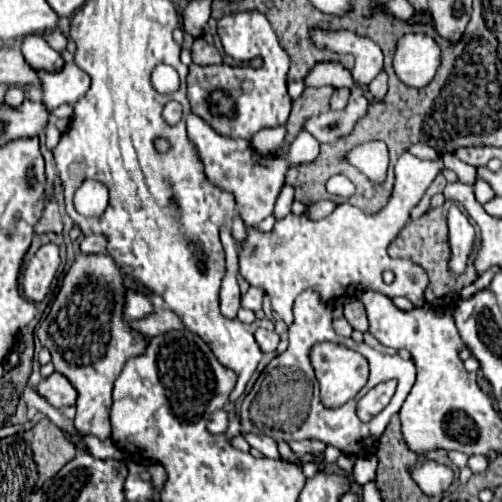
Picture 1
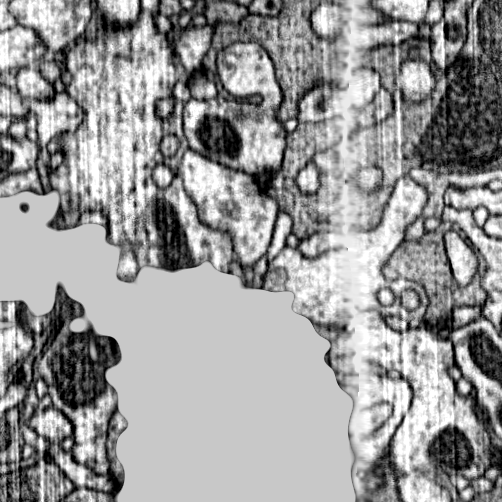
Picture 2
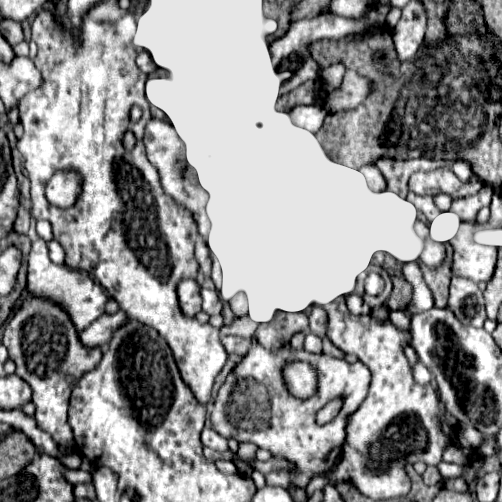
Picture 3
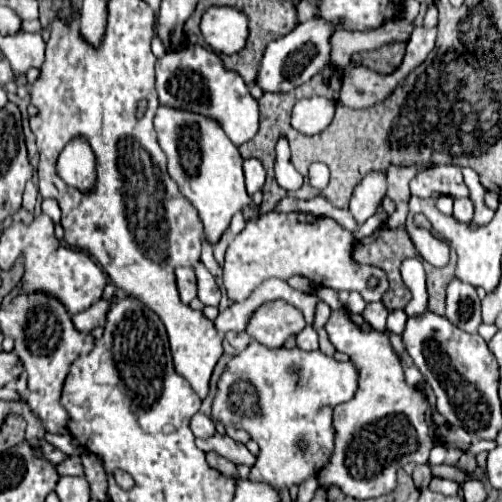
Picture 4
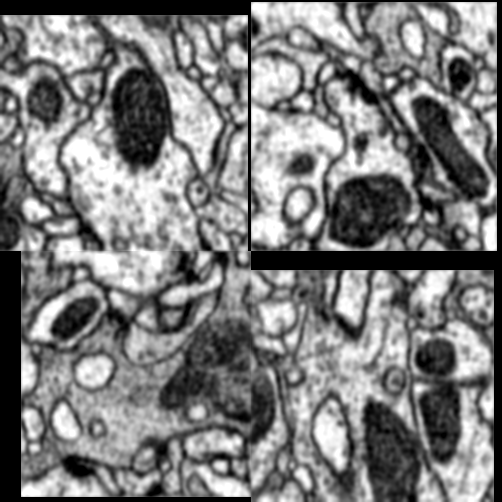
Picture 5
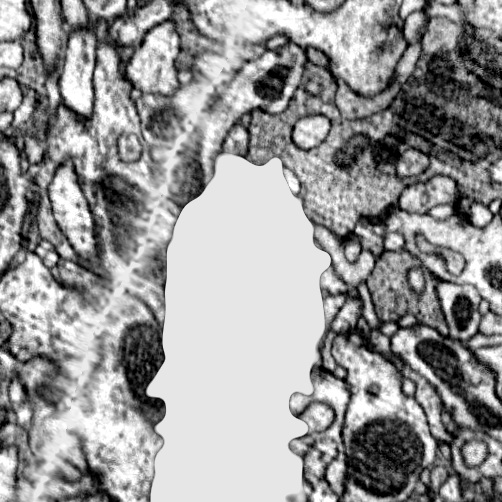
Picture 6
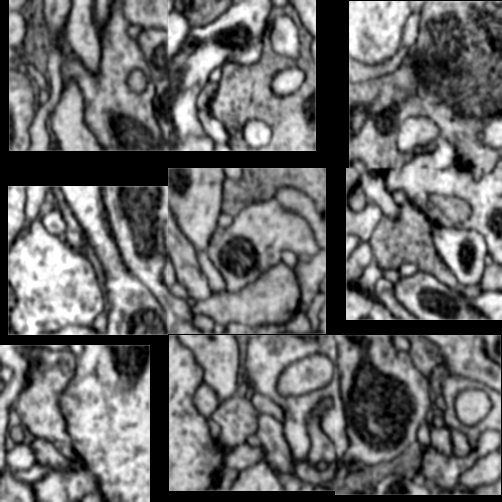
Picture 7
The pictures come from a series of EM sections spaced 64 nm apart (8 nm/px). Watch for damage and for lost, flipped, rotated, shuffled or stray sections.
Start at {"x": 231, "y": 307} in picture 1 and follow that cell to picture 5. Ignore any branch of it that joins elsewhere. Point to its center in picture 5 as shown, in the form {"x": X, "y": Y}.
{"x": 186, "y": 53}

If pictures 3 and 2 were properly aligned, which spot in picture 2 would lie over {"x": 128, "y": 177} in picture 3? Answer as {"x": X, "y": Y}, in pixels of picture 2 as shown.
{"x": 162, "y": 209}

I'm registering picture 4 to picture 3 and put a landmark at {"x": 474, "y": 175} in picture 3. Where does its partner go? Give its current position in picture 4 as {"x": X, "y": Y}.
{"x": 481, "y": 180}

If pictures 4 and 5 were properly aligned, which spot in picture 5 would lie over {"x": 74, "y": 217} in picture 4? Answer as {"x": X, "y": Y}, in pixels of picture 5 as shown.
{"x": 324, "y": 486}

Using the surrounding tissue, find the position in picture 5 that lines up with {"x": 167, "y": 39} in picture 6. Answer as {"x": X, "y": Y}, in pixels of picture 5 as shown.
{"x": 442, "y": 275}

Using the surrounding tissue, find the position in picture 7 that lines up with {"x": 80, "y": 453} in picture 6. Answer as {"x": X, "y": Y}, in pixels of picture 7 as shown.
{"x": 64, "y": 434}

